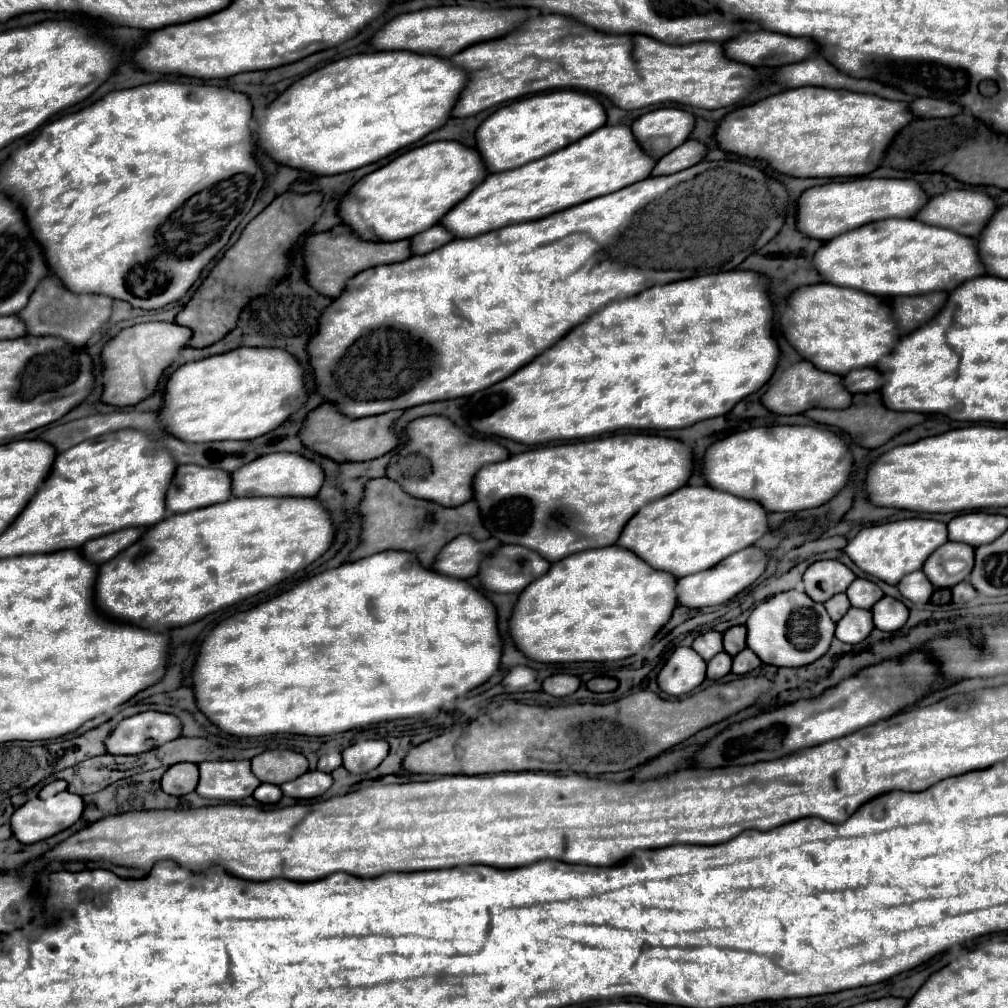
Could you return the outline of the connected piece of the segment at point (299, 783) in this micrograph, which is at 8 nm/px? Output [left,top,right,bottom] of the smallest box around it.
[280,770,332,800]

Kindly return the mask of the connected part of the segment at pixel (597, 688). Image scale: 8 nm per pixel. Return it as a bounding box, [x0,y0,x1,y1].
[586,676,618,692]

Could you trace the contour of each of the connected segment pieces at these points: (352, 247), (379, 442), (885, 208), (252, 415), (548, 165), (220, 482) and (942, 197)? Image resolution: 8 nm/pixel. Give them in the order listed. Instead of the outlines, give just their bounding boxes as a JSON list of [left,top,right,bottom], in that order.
[[302,224,412,298],[298,404,402,462],[796,178,928,240],[160,348,304,442],[442,126,656,238],[166,466,230,514],[914,190,996,238]]

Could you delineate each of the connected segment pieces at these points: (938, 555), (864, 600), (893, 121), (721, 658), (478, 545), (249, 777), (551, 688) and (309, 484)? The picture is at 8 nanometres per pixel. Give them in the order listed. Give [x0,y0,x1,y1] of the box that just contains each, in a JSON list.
[[924,542,974,588],[846,578,884,610],[714,88,910,178],[706,652,732,680],[432,536,500,578],[196,760,260,802],[542,674,580,696],[234,454,324,498]]

